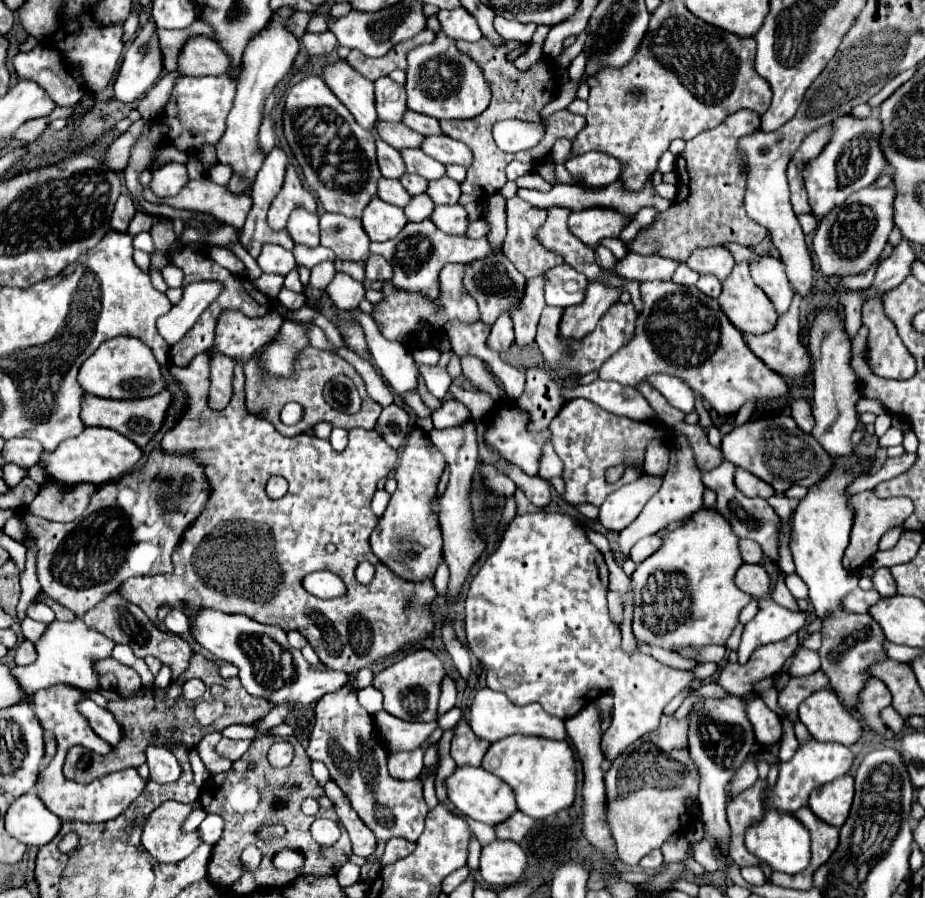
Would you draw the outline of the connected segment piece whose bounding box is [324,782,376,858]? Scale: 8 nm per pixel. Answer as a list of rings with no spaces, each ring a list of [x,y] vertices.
[[[328,782],[324,786],[324,790],[326,790],[326,796],[334,802],[336,814],[338,814],[340,822],[344,824],[344,828],[349,834],[353,854],[360,858],[374,856],[374,852],[376,852],[376,836],[374,836],[374,832],[358,818],[358,814],[352,810],[348,798],[342,794],[342,790],[334,782]]]

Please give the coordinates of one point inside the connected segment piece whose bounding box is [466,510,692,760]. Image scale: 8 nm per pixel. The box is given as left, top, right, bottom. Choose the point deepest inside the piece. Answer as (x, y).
(536, 614)

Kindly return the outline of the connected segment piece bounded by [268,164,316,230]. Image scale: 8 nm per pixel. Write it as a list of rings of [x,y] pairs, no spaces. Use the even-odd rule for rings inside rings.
[[[288,164],[286,166],[286,178],[284,178],[282,190],[272,200],[272,206],[268,210],[268,224],[274,230],[284,228],[286,222],[288,222],[288,216],[290,216],[290,212],[294,208],[306,208],[306,210],[316,212],[316,200],[314,200],[312,192],[308,192],[302,186],[296,168],[292,164]]]

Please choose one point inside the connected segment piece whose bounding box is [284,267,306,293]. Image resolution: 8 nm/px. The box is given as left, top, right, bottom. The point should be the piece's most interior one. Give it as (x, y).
(292, 281)

